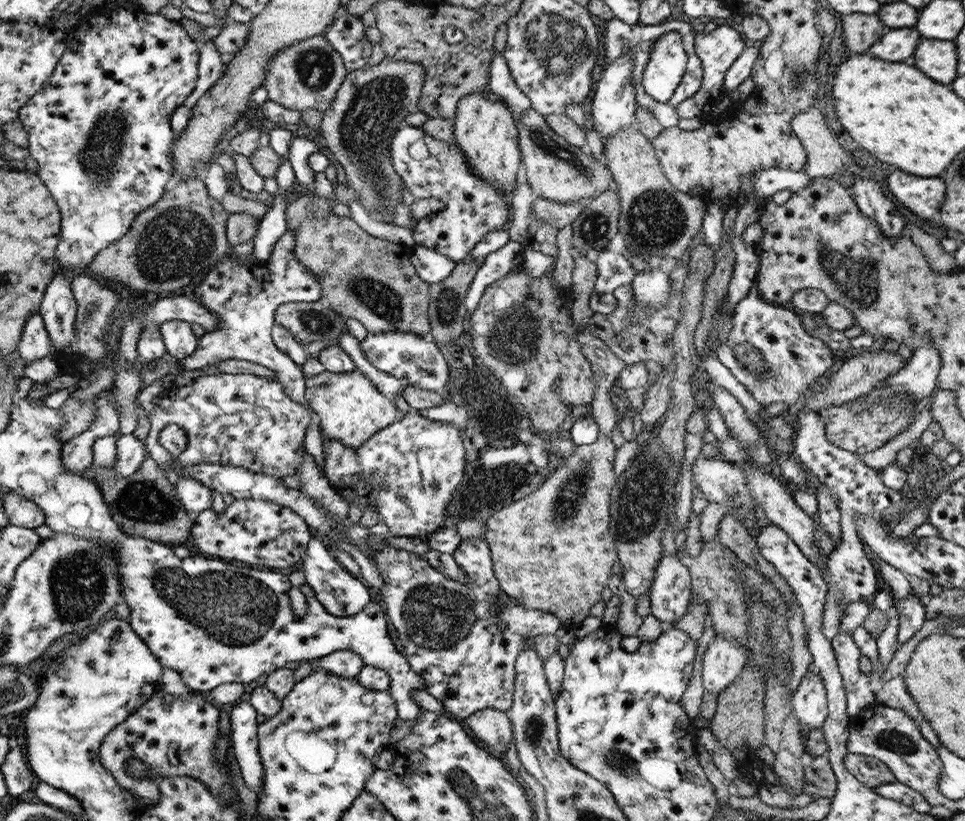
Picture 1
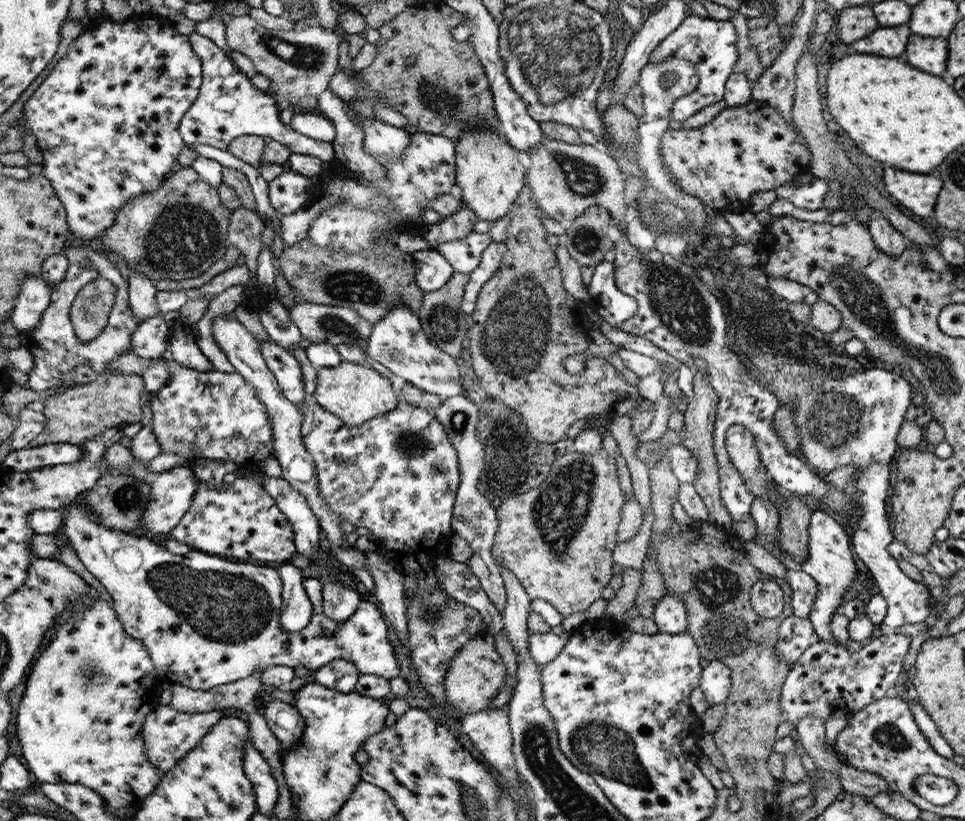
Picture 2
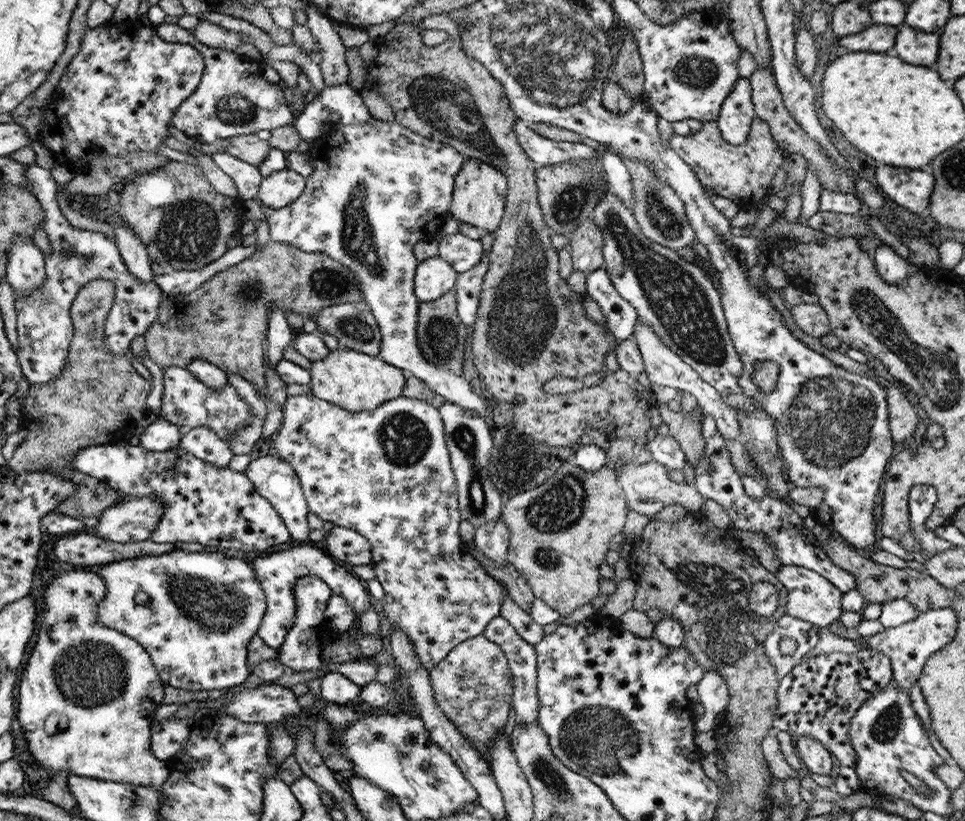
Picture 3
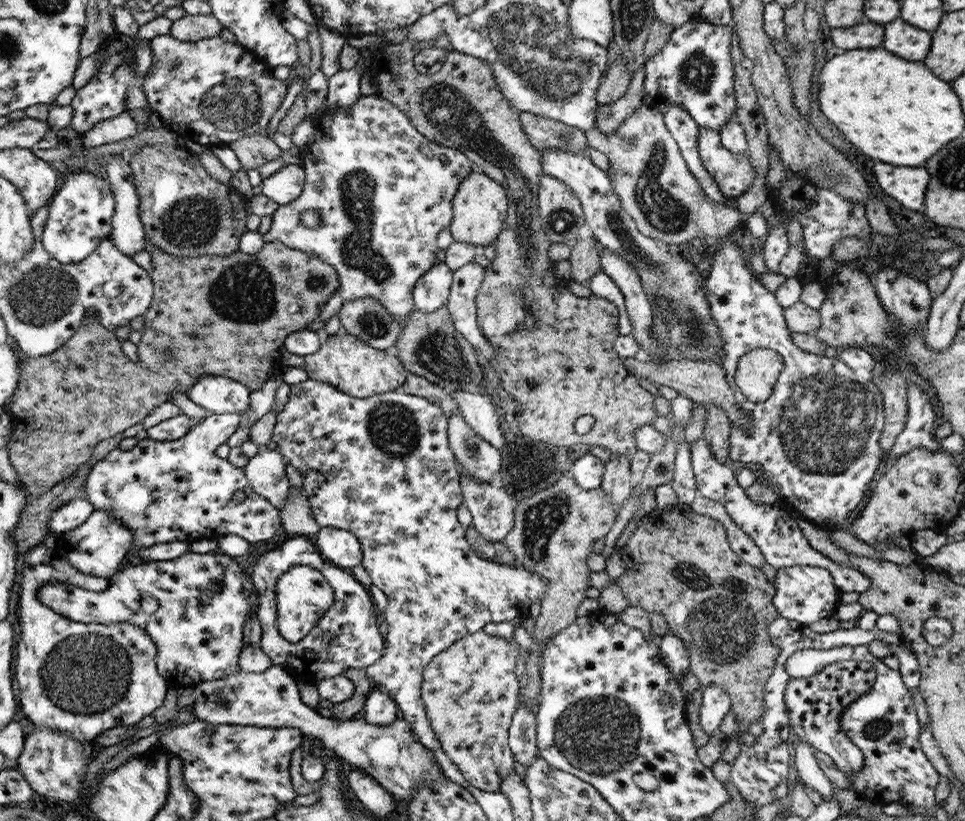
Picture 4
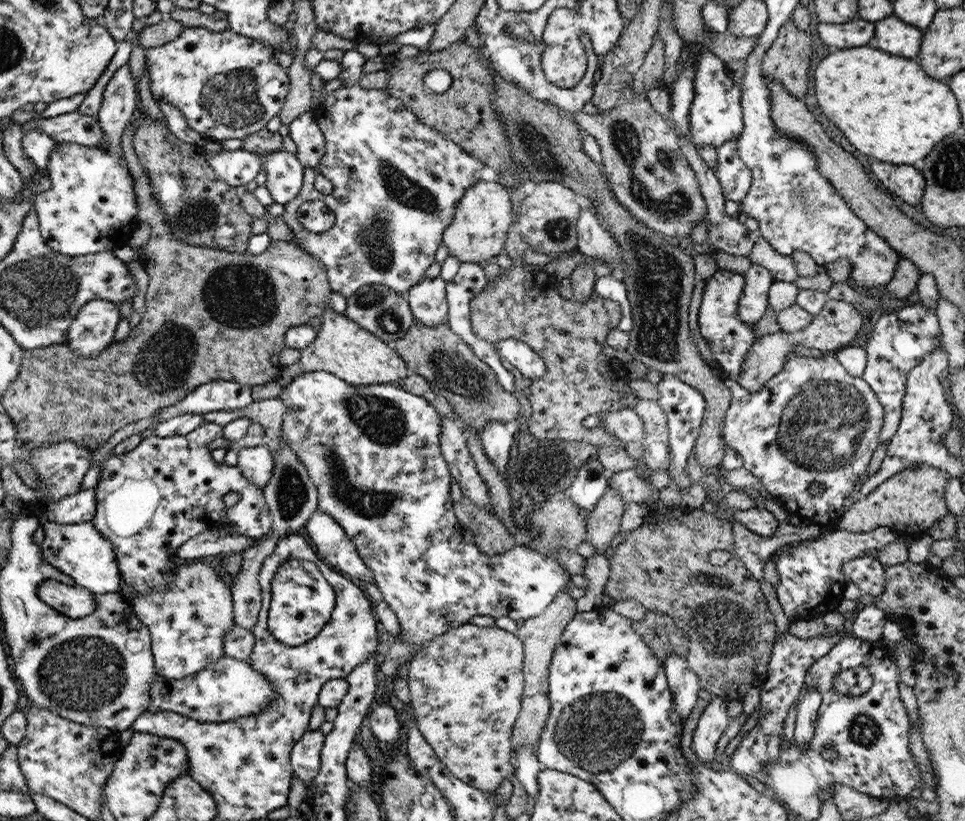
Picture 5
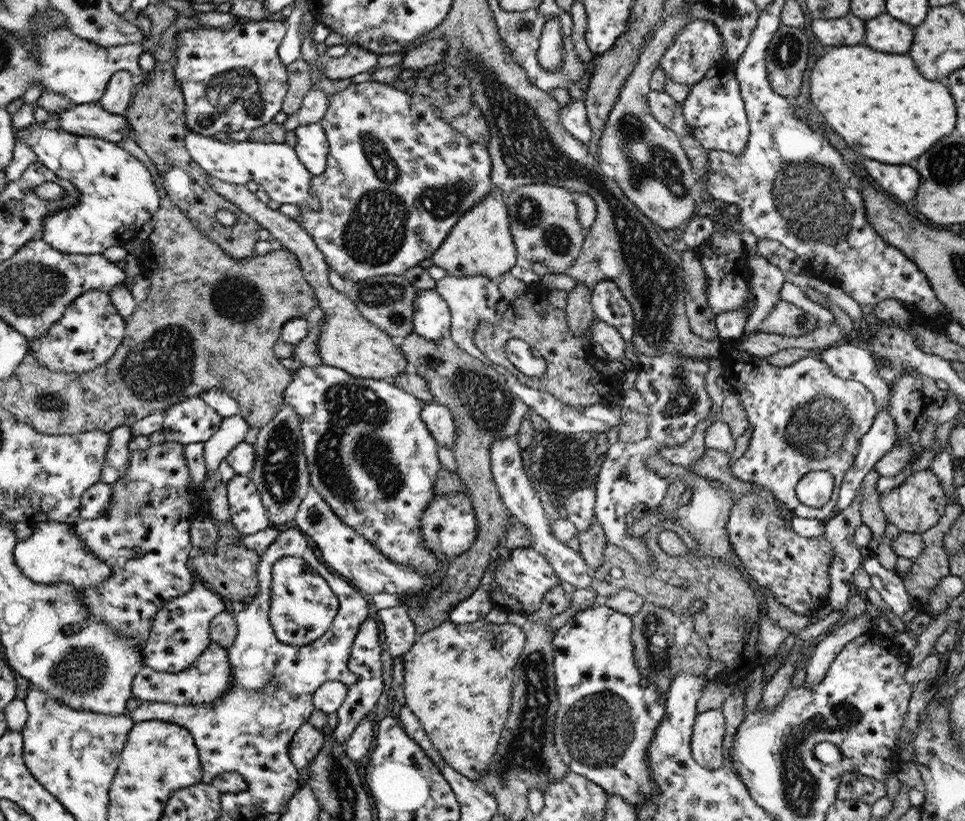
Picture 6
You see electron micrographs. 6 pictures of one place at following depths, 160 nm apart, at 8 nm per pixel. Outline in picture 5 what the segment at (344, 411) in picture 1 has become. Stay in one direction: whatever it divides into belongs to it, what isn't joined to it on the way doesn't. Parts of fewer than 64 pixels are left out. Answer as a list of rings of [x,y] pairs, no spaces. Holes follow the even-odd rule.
[[[331,306],[322,314],[322,324],[317,332],[317,338],[309,347],[303,348],[300,352],[301,357],[298,363],[285,366],[277,380],[251,388],[253,401],[275,399],[280,396],[280,392],[284,390],[286,385],[292,383],[295,376],[304,372],[328,371],[335,373],[348,384],[358,385],[395,384],[411,373],[391,343],[374,336],[368,329],[362,328],[357,321],[350,320],[348,316],[345,316],[345,313],[334,312]]]

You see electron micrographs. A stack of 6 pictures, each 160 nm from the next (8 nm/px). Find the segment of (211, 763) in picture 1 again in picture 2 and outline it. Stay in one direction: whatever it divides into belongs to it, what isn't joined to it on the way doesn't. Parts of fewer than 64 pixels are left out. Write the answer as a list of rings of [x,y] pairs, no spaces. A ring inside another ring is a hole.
[[[169,705],[156,708],[146,718],[141,732],[150,762],[153,762],[162,774],[168,773],[169,770],[176,767],[178,761],[184,759],[192,749],[197,747],[197,744],[205,738],[210,728],[219,720],[222,720],[223,717],[222,712],[216,709],[203,713],[185,713],[173,709]]]

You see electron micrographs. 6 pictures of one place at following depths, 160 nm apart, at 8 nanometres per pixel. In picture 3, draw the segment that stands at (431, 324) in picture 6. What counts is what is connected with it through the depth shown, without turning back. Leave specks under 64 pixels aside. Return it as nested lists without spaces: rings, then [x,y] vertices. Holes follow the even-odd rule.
[[[431,257],[418,263],[415,270],[415,295],[420,302],[436,300],[442,293],[455,288],[458,273],[440,257]]]

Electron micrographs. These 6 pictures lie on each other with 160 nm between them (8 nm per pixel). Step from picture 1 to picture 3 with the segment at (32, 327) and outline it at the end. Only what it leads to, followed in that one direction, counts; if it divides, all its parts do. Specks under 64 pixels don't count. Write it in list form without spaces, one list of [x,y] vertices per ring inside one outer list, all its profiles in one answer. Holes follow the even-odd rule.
[[[17,236],[9,251],[6,281],[17,294],[29,294],[44,285],[45,256],[29,238]]]

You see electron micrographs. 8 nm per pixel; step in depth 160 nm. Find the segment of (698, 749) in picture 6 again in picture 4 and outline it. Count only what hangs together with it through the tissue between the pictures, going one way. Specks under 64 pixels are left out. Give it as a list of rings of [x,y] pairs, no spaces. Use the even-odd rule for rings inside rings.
[[[710,685],[703,688],[699,721],[710,736],[718,730],[724,716],[730,711],[731,698],[722,687]]]

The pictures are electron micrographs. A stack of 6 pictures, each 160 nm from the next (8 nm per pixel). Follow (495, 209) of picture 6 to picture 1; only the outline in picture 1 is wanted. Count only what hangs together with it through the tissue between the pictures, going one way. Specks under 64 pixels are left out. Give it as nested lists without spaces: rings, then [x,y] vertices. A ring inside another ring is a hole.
[[[489,87],[480,92],[465,94],[457,100],[454,119],[456,148],[467,158],[471,169],[503,193],[512,194],[516,188],[516,172],[520,168],[521,153],[518,127],[507,104]]]

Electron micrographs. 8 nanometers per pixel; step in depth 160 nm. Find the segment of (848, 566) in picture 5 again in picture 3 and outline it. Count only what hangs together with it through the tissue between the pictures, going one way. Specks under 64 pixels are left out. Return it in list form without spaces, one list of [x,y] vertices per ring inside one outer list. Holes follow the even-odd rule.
[[[712,416],[703,417],[702,436],[706,446],[704,456],[700,459],[695,469],[694,486],[704,500],[715,500],[724,512],[732,519],[732,528],[741,531],[759,532],[766,534],[767,542],[773,543],[772,548],[778,556],[782,566],[800,566],[809,568],[818,574],[825,576],[840,592],[848,592],[856,588],[856,577],[846,572],[842,567],[832,564],[821,546],[818,546],[817,539],[811,530],[806,529],[804,520],[778,498],[767,495],[764,499],[753,500],[744,491],[741,476],[730,460],[730,453],[727,444],[722,442],[722,436],[717,431],[715,418]]]

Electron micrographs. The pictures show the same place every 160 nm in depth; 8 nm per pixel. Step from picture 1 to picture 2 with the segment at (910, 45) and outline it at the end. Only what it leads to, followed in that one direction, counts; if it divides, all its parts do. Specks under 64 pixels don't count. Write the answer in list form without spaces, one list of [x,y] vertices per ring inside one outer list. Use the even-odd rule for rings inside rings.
[[[898,26],[898,28],[878,28],[870,36],[858,40],[852,44],[850,54],[876,54],[876,56],[890,56],[896,58],[906,50],[906,42],[910,38],[910,28],[908,26]]]

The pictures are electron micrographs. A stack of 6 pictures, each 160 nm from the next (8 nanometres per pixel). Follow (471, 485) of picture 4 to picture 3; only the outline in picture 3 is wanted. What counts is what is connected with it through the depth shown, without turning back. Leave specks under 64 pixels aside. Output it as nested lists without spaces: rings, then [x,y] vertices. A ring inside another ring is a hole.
[[[502,518],[488,521],[486,525],[475,530],[476,549],[494,562],[496,566],[506,565],[509,546],[509,532]]]

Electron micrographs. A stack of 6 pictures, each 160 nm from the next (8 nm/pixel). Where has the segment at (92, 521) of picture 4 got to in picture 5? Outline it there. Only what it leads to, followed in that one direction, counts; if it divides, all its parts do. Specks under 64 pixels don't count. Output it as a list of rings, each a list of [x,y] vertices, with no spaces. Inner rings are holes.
[[[47,521],[40,523],[40,526],[45,530],[45,538],[40,548],[48,564],[69,574],[76,581],[76,585],[95,594],[119,592],[121,576],[116,562],[116,552],[110,540],[106,540],[91,521],[68,525]]]

